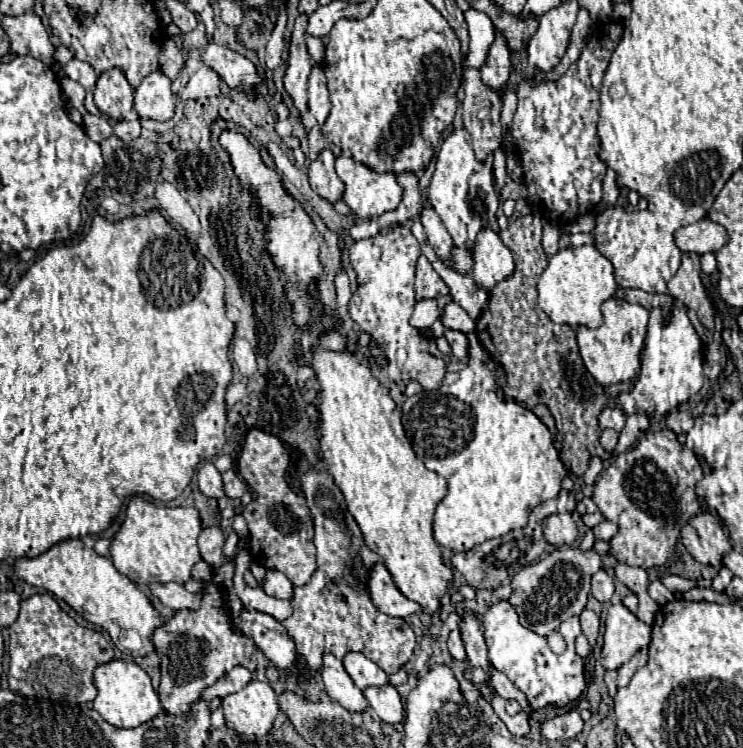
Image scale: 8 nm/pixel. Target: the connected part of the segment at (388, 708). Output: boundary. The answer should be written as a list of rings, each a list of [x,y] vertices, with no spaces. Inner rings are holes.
[[[392,684],[384,686],[370,686],[364,690],[368,706],[388,724],[398,724],[404,718],[402,700]]]

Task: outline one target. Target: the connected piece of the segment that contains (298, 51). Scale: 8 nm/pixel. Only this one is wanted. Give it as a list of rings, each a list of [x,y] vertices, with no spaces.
[[[300,14],[292,30],[288,46],[288,66],[284,74],[284,88],[290,94],[294,108],[298,110],[300,116],[304,116],[304,112],[308,110],[308,76],[312,70],[312,58],[306,52],[306,42],[304,42],[306,24],[308,16]]]

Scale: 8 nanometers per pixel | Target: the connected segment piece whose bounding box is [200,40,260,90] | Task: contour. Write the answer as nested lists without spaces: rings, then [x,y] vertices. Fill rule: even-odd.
[[[212,40],[200,48],[200,58],[208,68],[216,70],[232,88],[252,90],[260,82],[256,68],[250,60],[232,52],[230,48],[214,44]]]

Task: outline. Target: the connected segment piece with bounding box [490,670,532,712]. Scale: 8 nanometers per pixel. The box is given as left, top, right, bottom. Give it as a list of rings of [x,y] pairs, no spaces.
[[[492,670],[490,680],[492,680],[496,692],[498,692],[504,700],[516,700],[526,712],[532,712],[532,710],[530,710],[530,704],[528,704],[528,700],[526,700],[526,696],[524,696],[504,674],[500,674],[498,670]]]

